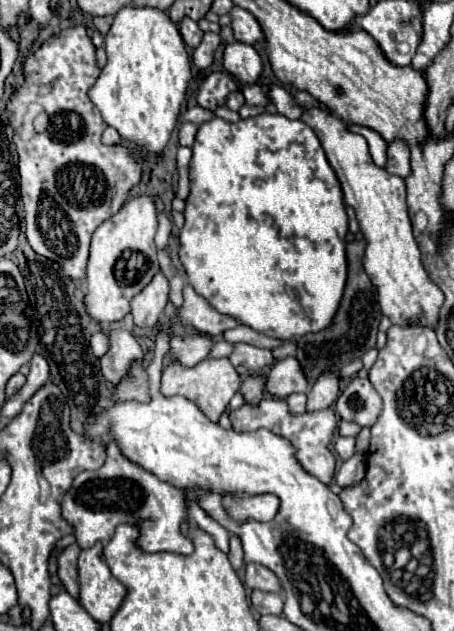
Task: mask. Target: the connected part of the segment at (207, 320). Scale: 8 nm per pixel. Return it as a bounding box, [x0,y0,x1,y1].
[175,283,237,337]

